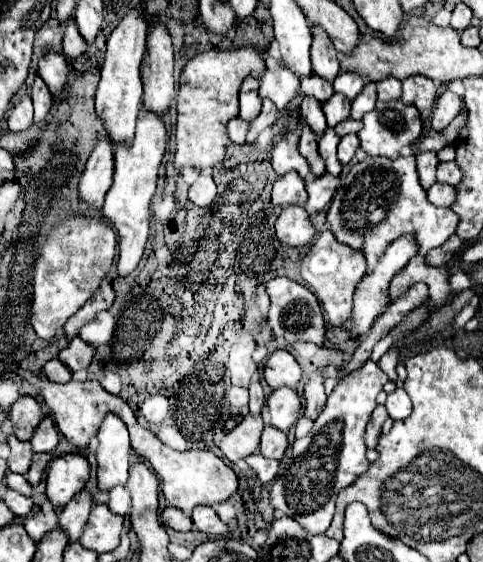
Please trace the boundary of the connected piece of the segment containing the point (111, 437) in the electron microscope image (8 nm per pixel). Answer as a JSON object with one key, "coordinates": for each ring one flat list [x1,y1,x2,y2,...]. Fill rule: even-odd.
{"coordinates":[[106,415,106,419,102,421,102,427,98,431,96,459,98,459,98,489,100,491,110,491,116,485,126,485,128,467,130,467,130,439,128,439,126,425,116,415]]}

